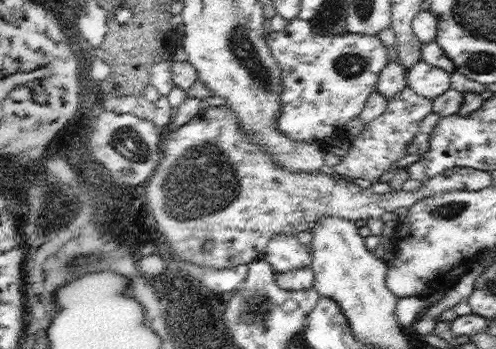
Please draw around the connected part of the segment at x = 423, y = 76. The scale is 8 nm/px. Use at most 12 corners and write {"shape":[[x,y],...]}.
{"shape":[[424,60],[406,70],[406,86],[432,100],[450,88],[450,76]]}

